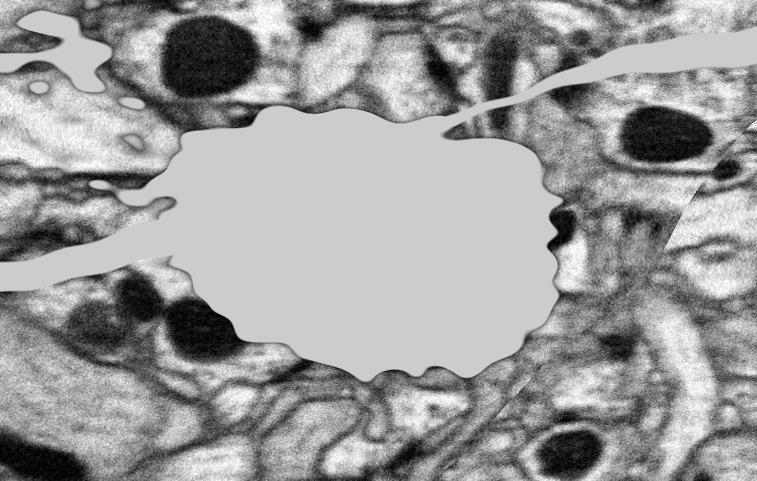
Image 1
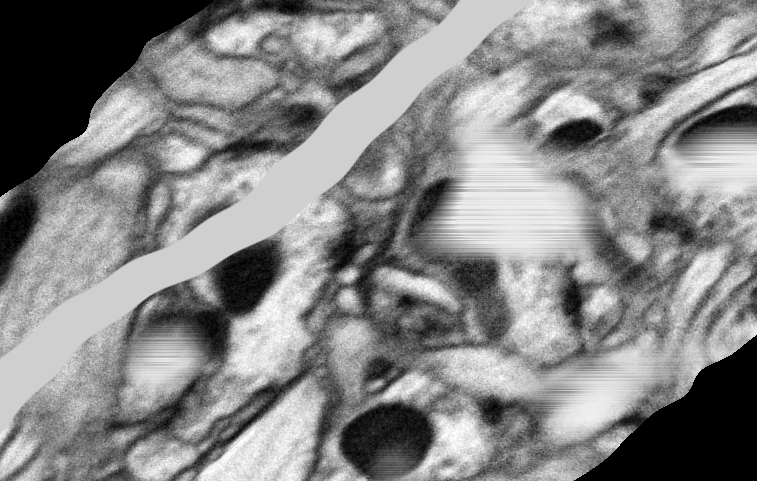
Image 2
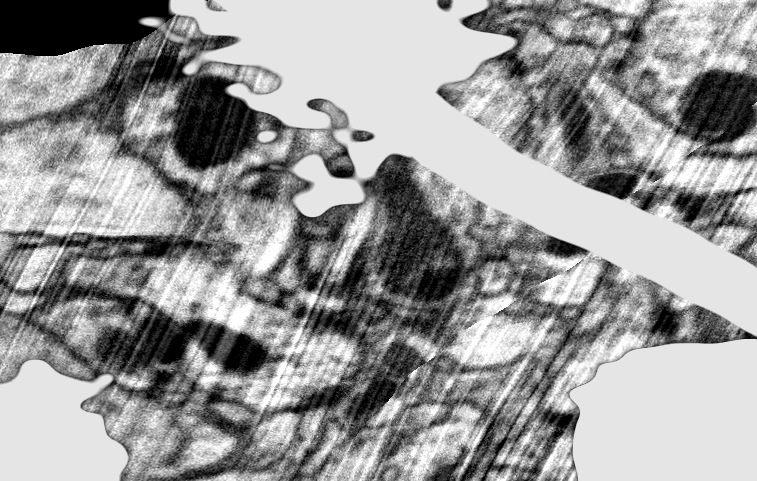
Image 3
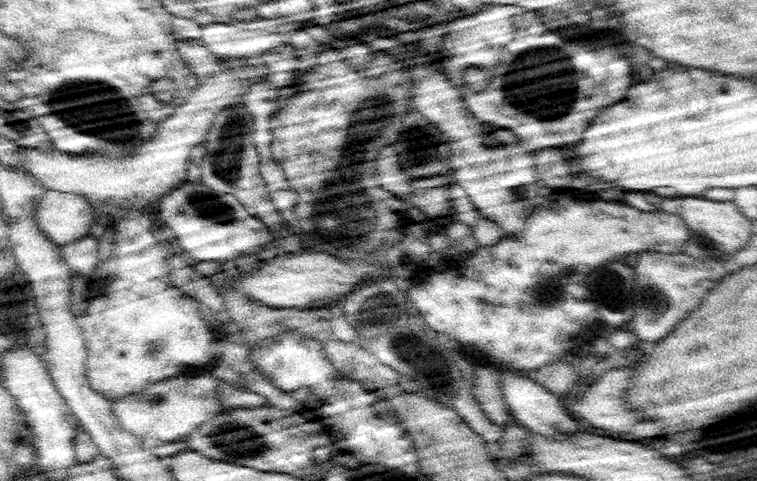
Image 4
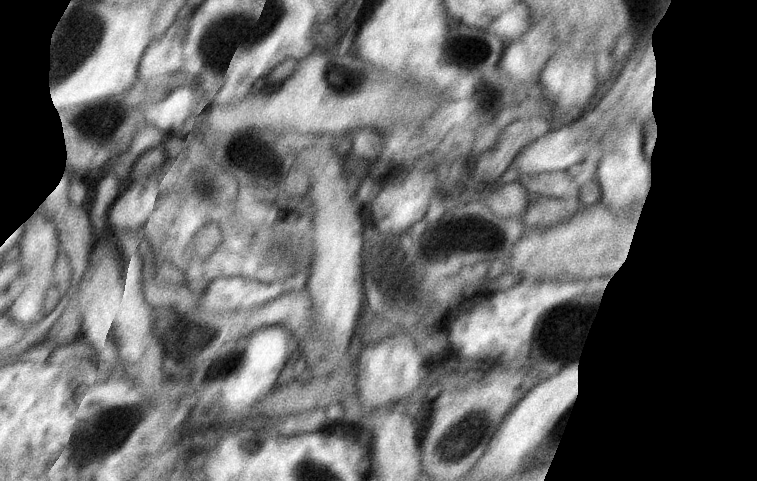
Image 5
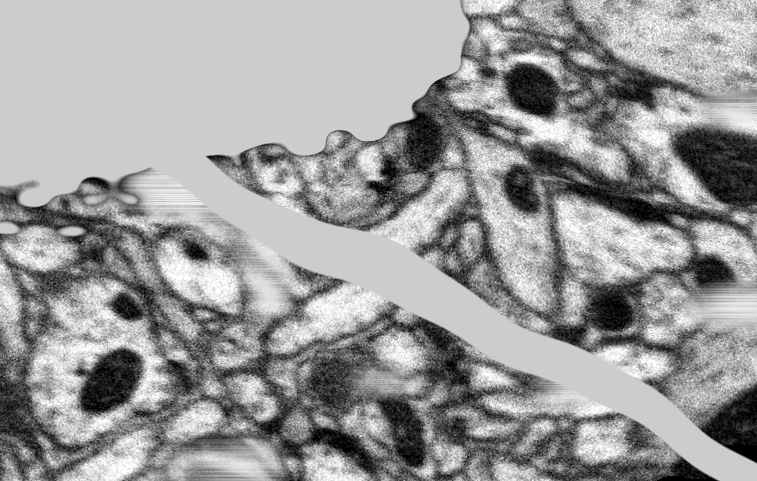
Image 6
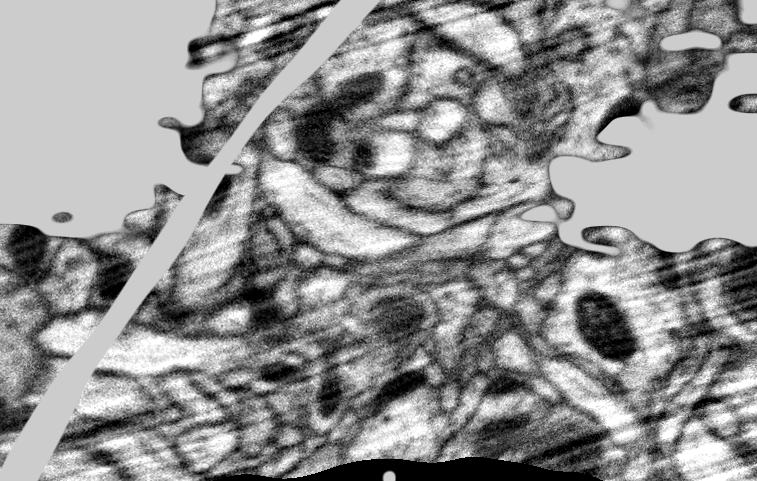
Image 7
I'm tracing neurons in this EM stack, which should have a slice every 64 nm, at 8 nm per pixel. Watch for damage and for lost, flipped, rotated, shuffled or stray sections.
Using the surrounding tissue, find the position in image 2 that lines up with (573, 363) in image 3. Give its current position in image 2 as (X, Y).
(523, 50)

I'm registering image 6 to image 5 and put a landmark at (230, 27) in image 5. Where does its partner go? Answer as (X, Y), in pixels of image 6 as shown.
(544, 83)

